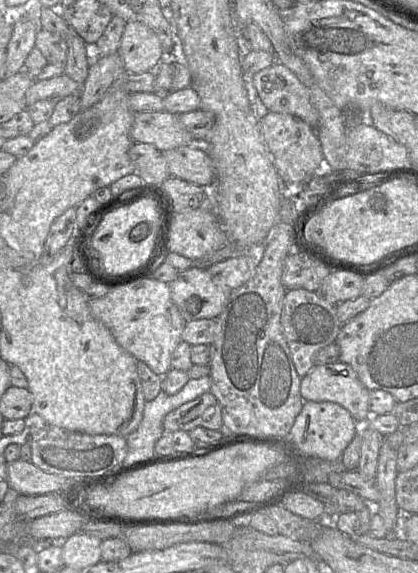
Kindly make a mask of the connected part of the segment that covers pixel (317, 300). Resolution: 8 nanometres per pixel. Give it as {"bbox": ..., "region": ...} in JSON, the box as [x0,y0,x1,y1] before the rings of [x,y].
{"bbox":[281,289,342,378],"region":[[[305,289],[287,290],[281,313],[283,335],[290,349],[295,369],[303,378],[315,366],[314,356],[321,348],[334,343],[342,327],[336,311],[337,305],[320,293]]]}

